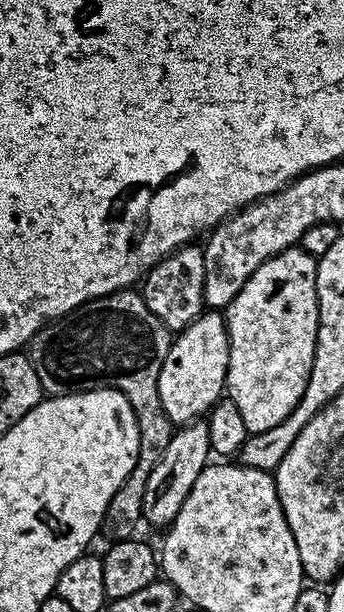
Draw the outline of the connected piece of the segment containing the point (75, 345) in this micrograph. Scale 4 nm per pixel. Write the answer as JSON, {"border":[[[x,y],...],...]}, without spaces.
{"border":[[[134,288],[122,289],[116,293],[110,293],[108,297],[98,297],[92,301],[87,301],[85,304],[76,309],[73,315],[66,317],[60,317],[58,321],[51,322],[50,325],[46,325],[44,329],[39,329],[35,333],[34,337],[29,342],[29,356],[33,367],[37,371],[37,379],[41,379],[41,387],[44,394],[60,397],[66,393],[78,393],[84,389],[102,389],[110,386],[110,388],[121,391],[129,399],[129,403],[133,407],[135,412],[135,418],[137,419],[137,427],[139,428],[139,454],[137,455],[137,463],[133,467],[133,471],[129,475],[129,479],[125,479],[123,486],[117,491],[117,495],[113,495],[113,499],[109,499],[109,507],[105,511],[103,516],[102,532],[108,533],[111,536],[112,542],[126,541],[136,536],[135,528],[141,525],[143,521],[143,504],[145,503],[145,483],[149,483],[149,471],[153,471],[153,467],[157,467],[157,463],[161,459],[161,455],[165,452],[165,447],[169,447],[169,439],[173,432],[173,426],[171,420],[165,415],[165,409],[161,407],[161,401],[157,395],[157,375],[161,375],[161,363],[165,363],[165,355],[169,355],[169,347],[173,340],[172,330],[165,327],[165,323],[161,323],[161,319],[157,319],[157,315],[153,315],[153,311],[149,311],[149,307],[145,307],[145,299],[142,292],[136,291]]]}

